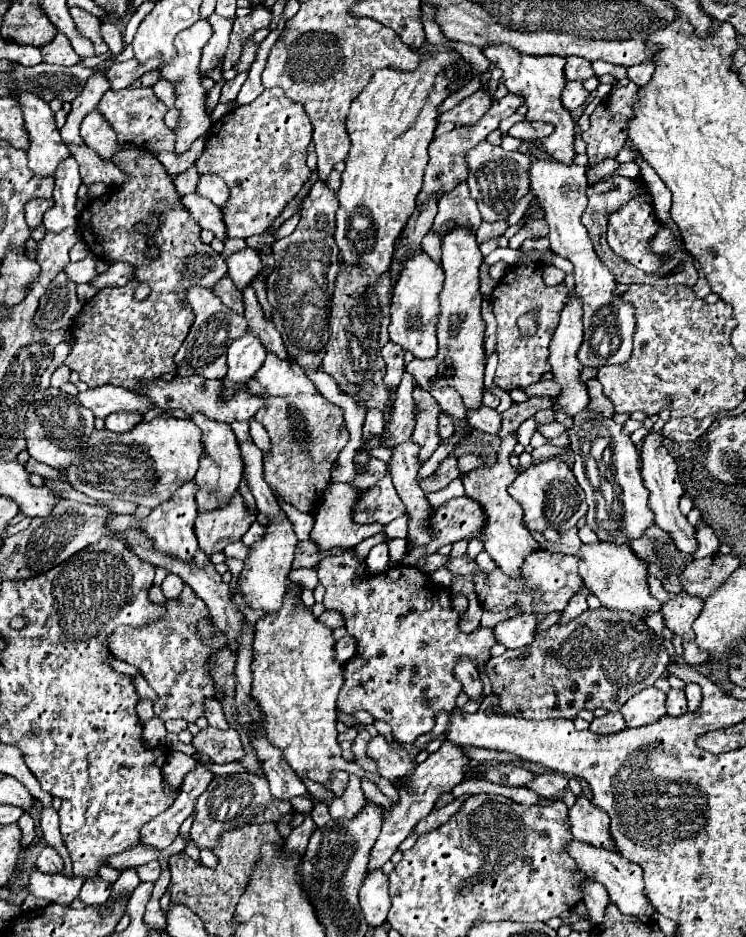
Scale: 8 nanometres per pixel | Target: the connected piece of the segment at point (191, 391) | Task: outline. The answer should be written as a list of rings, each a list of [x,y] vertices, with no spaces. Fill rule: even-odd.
[[[175,375],[173,381],[163,381],[163,379],[149,381],[143,389],[139,389],[139,393],[151,397],[151,401],[153,401],[157,407],[161,407],[161,409],[179,407],[179,409],[183,409],[187,415],[203,413],[207,419],[221,421],[221,423],[247,421],[247,419],[251,419],[251,417],[265,405],[265,397],[249,393],[249,385],[247,385],[247,383],[241,385],[241,389],[237,389],[237,393],[233,393],[233,397],[229,397],[229,401],[225,401],[225,397],[221,397],[221,381],[223,381],[223,379],[179,377],[179,375]]]

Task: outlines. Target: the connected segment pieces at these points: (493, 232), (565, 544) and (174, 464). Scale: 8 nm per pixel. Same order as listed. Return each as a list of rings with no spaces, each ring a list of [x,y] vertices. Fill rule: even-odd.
[[[483,221],[483,225],[477,229],[477,243],[483,243],[487,239],[493,239],[493,237],[499,237],[505,233],[505,229],[509,227],[507,221],[497,221],[494,223],[488,223]]]
[[[573,527],[573,529],[561,533],[561,541],[559,541],[557,545],[547,543],[545,549],[547,549],[547,551],[557,551],[557,553],[575,553],[581,545],[583,545],[583,543],[581,543],[581,539],[579,539],[579,535],[577,535],[577,527]]]
[[[163,415],[151,423],[141,421],[129,433],[93,431],[85,453],[81,453],[65,473],[77,491],[93,499],[121,499],[155,509],[195,477],[203,451],[201,431],[191,419]]]

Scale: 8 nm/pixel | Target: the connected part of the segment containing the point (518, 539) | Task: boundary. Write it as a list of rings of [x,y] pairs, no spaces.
[[[517,433],[505,435],[501,439],[501,449],[499,449],[499,457],[497,463],[491,465],[487,471],[475,469],[463,475],[463,485],[465,485],[465,495],[475,499],[485,515],[487,515],[487,527],[483,529],[483,543],[485,543],[485,551],[491,555],[491,559],[501,567],[501,571],[509,577],[521,577],[521,565],[525,561],[525,557],[533,551],[539,549],[539,543],[531,537],[529,529],[523,523],[523,509],[521,505],[517,505],[511,495],[507,493],[509,483],[513,481],[513,477],[519,474],[519,471],[509,465],[509,455],[513,453],[517,445]]]

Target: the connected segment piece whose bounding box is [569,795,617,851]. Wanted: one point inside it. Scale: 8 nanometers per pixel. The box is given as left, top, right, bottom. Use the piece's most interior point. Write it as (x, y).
(589, 824)

